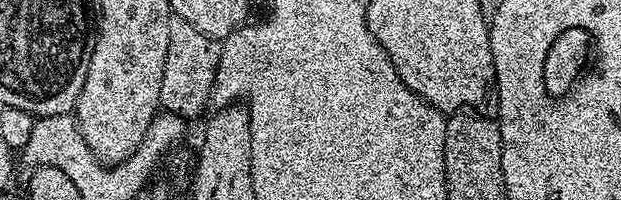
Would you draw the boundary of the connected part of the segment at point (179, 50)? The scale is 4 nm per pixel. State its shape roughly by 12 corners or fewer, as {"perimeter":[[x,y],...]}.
{"perimeter":[[173,17],[161,109],[187,120],[213,97],[221,45]]}

